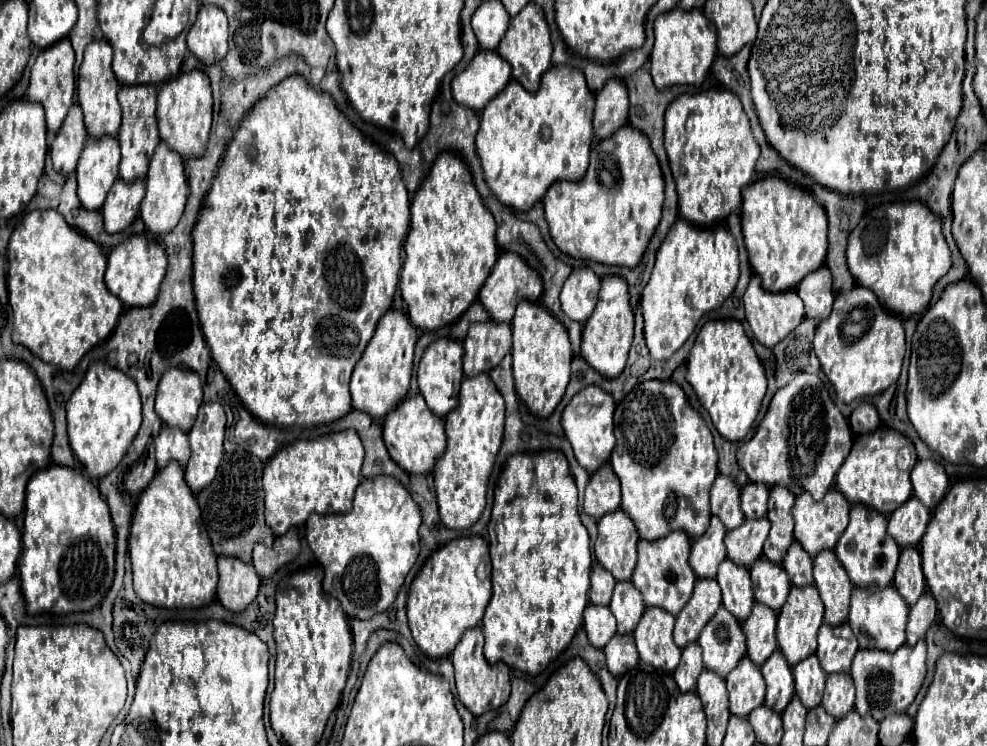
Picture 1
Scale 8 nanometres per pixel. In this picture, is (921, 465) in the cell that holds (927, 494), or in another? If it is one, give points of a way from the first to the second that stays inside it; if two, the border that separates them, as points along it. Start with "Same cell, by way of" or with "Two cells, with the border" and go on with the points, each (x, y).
Same cell, by way of (924, 480)

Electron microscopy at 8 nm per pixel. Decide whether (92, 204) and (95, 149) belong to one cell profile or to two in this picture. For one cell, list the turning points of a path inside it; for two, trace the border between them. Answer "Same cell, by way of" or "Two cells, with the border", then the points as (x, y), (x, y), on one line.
Same cell, by way of (80, 175)

